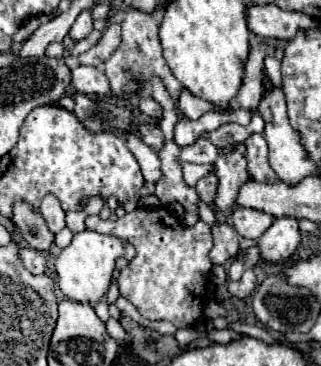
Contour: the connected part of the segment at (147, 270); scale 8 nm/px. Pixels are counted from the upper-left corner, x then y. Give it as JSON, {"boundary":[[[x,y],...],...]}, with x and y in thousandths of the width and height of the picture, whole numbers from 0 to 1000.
{"boundary":[[[430,568],[368,601],[312,601],[268,590],[268,623],[368,645],[424,672],[430,694],[368,754],[374,809],[405,820],[430,852],[467,874],[523,874],[548,896],[598,896],[604,880],[636,874],[636,809],[654,781],[660,716],[648,689],[660,678],[654,617],[617,601],[604,617],[573,617],[523,568]]]}

